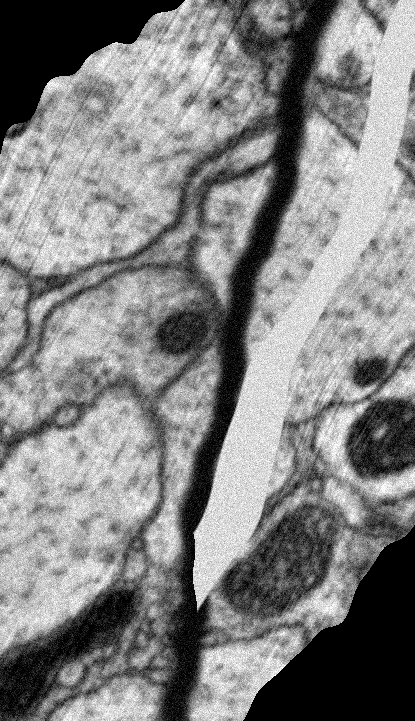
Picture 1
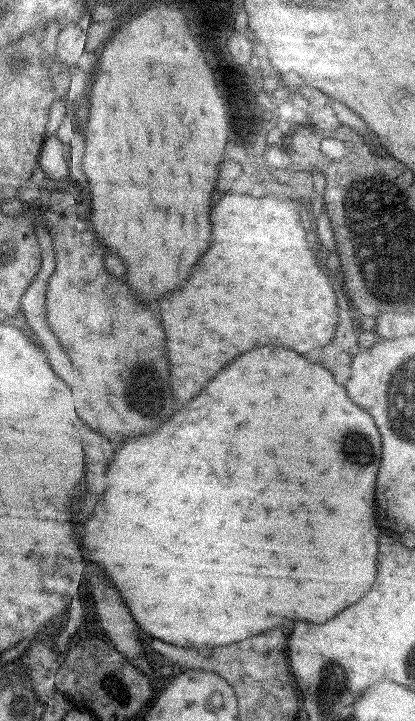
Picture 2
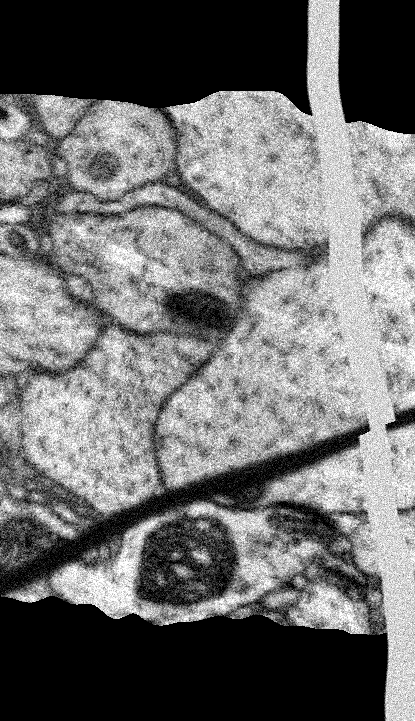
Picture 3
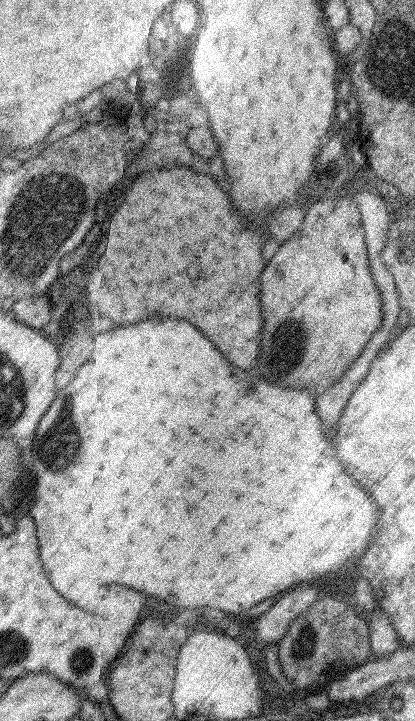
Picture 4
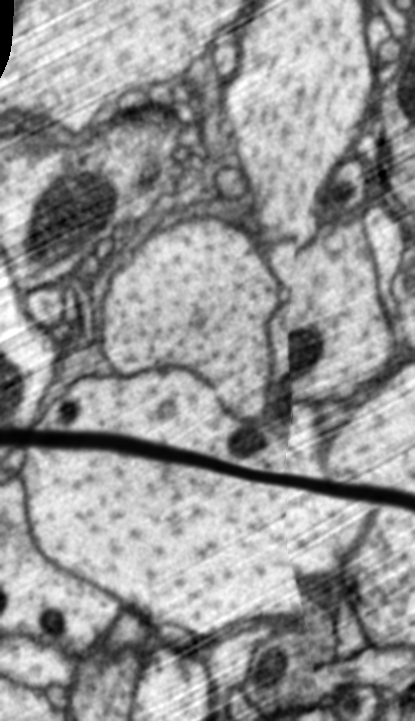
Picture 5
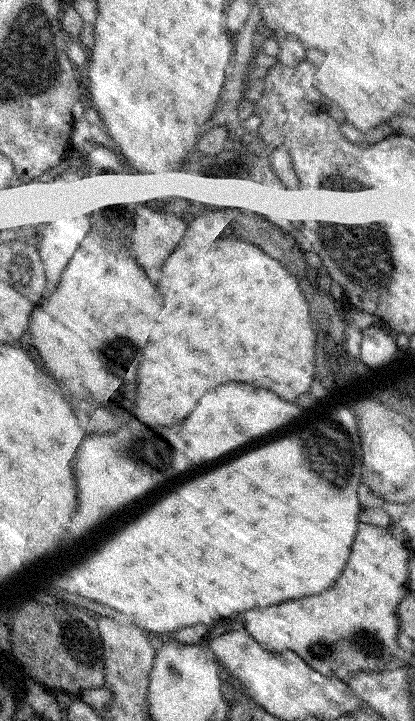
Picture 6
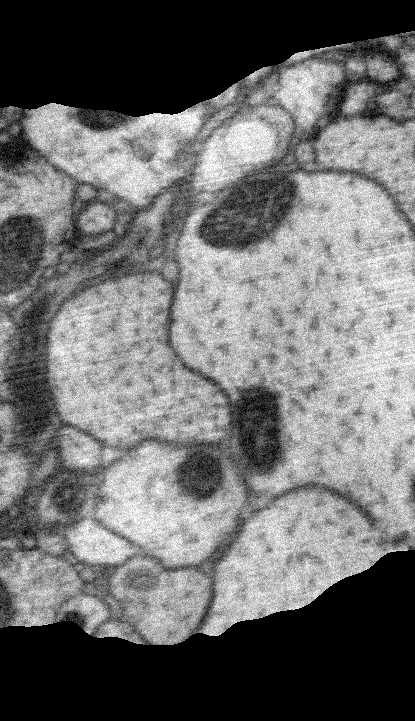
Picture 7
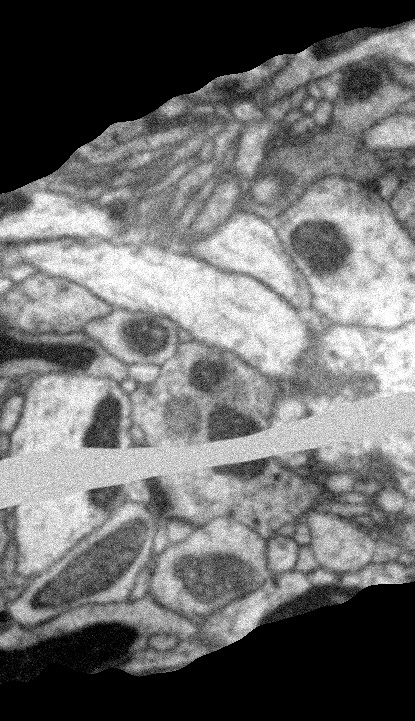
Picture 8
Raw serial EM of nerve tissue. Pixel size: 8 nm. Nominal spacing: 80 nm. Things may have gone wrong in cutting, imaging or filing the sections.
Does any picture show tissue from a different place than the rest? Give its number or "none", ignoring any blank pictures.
8

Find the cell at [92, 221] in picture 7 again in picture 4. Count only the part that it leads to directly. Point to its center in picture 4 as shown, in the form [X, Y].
[36, 313]

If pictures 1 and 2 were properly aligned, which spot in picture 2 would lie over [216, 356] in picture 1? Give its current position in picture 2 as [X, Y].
[193, 396]

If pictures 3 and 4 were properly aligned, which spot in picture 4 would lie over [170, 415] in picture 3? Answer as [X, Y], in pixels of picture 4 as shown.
[177, 332]

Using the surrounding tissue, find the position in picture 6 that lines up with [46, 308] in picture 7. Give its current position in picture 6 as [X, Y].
[290, 260]

